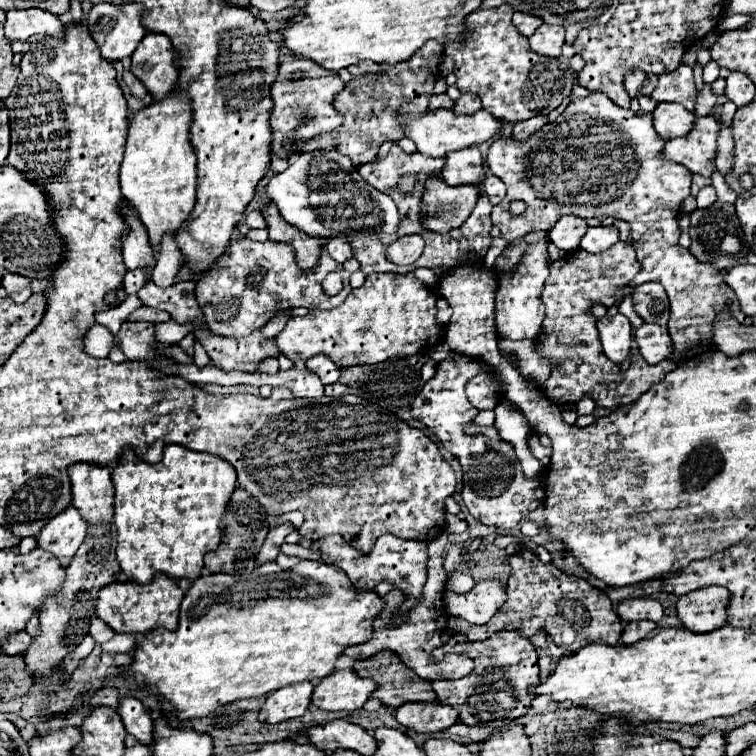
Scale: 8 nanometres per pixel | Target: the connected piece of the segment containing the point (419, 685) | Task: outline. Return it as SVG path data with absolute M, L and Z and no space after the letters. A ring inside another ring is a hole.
M377 654L369 660L359 660L355 662L353 670L357 676L369 678L377 684L373 698L381 700L385 706L399 708L405 702L435 702L431 682L411 674L411 670L401 666L395 656L381 658L381 654Z

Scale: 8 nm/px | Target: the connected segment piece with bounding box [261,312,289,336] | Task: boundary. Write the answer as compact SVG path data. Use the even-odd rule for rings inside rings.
M279 312L275 318L271 318L269 326L261 330L261 334L265 334L265 336L277 336L277 334L279 334L279 332L285 328L287 320L289 320L289 316L287 316L285 312Z

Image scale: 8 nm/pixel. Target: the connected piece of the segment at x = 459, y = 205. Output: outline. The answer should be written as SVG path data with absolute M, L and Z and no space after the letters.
M429 176L419 212L423 216L423 228L439 234L459 228L473 212L477 198L479 190L473 184L447 186L441 176Z

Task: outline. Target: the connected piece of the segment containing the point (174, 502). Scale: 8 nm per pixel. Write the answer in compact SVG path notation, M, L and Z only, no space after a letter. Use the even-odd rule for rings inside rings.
M168 444L159 464L137 460L133 448L123 448L123 454L113 468L114 519L117 528L117 560L121 570L135 582L151 582L151 572L161 572L171 578L197 580L203 570L203 556L217 550L221 542L219 520L225 514L231 490L235 490L237 474L227 460L213 454L191 452L181 445Z

